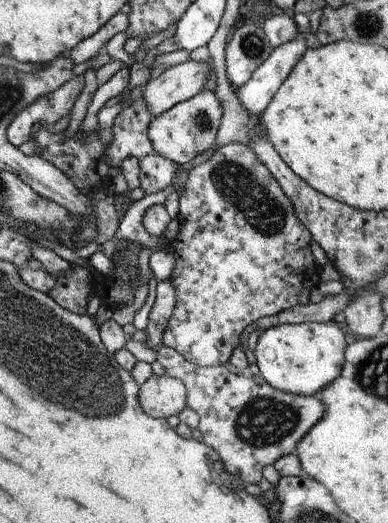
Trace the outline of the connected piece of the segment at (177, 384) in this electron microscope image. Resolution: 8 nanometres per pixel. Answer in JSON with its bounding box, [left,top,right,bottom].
[140,374,187,418]

